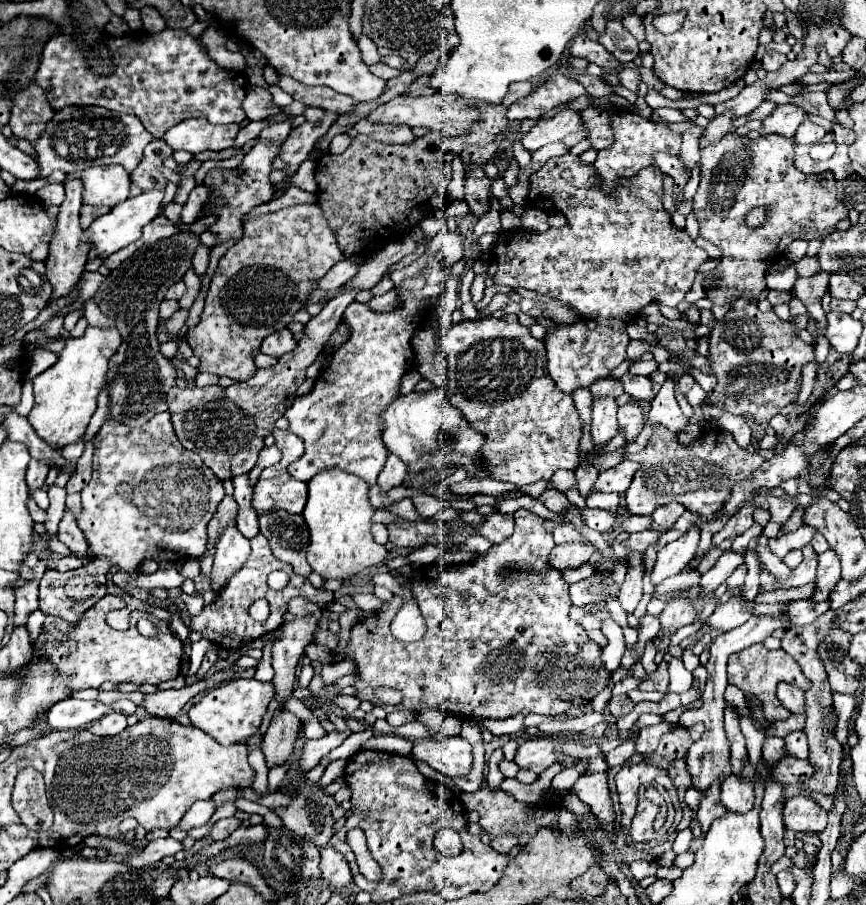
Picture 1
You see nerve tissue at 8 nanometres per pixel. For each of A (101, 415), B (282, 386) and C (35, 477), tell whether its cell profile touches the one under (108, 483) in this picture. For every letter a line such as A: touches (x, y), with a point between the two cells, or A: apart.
A: touches (100, 428)
B: touches (191, 450)
C: apart

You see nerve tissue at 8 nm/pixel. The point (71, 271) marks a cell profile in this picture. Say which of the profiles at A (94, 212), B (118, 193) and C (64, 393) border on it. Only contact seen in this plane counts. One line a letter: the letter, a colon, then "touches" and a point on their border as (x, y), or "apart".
A: touches (79, 218)
B: touches (82, 186)
C: apart

